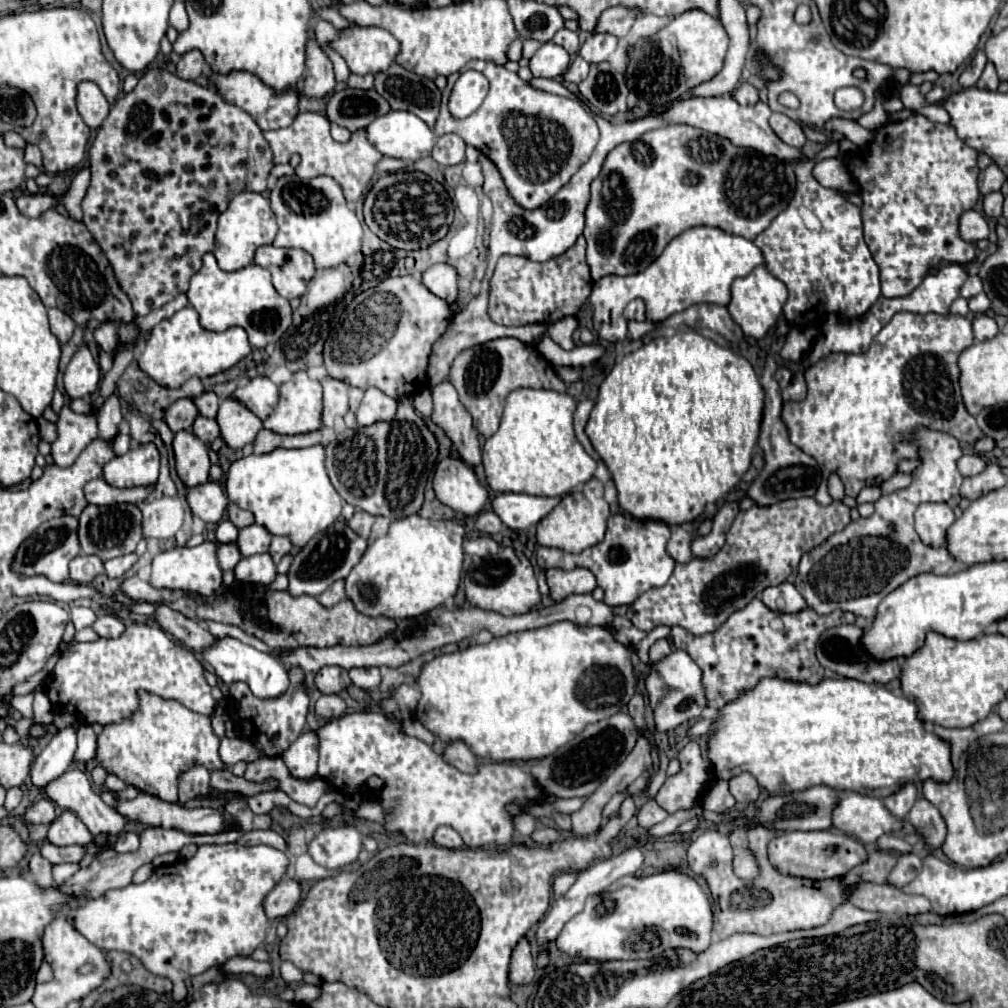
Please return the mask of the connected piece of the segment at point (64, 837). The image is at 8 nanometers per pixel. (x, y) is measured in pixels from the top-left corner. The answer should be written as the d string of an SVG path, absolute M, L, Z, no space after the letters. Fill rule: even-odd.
M65 810L61 816L57 816L47 832L47 840L55 846L69 846L69 844L77 844L77 846L87 846L93 836L87 830L87 826L77 818L75 812Z

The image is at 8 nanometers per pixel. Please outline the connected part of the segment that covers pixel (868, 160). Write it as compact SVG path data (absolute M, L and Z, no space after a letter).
M913 114L903 122L887 122L873 130L869 154L867 146L841 154L841 162L849 170L849 176L863 200L861 216L865 242L879 266L881 294L885 298L901 298L911 294L933 266L969 264L977 258L975 244L965 242L957 230L961 214L971 210L979 200L977 158L979 152L963 144L949 124L933 124L923 114Z

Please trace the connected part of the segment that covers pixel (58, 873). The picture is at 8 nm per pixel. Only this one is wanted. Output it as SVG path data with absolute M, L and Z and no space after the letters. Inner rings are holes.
M57 864L57 866L53 866L53 880L57 884L61 884L67 878L71 878L77 870L79 870L79 864Z

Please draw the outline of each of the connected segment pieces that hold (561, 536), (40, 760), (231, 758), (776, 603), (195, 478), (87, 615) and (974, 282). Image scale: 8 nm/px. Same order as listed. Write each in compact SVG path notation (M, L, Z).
M591 478L581 488L565 494L559 504L537 524L537 544L565 552L581 552L605 536L605 524L609 518L609 504L603 498L603 482Z
M73 728L59 730L49 744L35 756L31 766L31 782L35 788L45 788L53 778L59 778L63 772L71 768L73 754L77 748L77 738Z
M223 738L221 740L221 748L219 748L219 756L223 760L225 766L235 766L237 762L245 760L245 762L253 762L255 758L259 758L257 748L241 738Z
M781 582L777 586L769 586L763 590L761 600L767 608L771 608L773 612L785 612L785 614L793 614L793 612L801 612L807 608L805 598L799 594L799 590L789 584L789 582Z
M181 430L175 434L173 454L177 476L187 488L205 484L209 480L211 462L207 444L201 442L191 430Z
M75 606L75 616L71 616L73 624L77 630L85 628L85 626L91 626L95 622L95 612L91 608L83 608L83 606Z
M969 276L967 280L965 280L965 284L961 286L961 298L965 298L965 300L969 300L969 298L973 298L975 294L979 294L983 288L981 288L981 280L977 278L977 276Z

